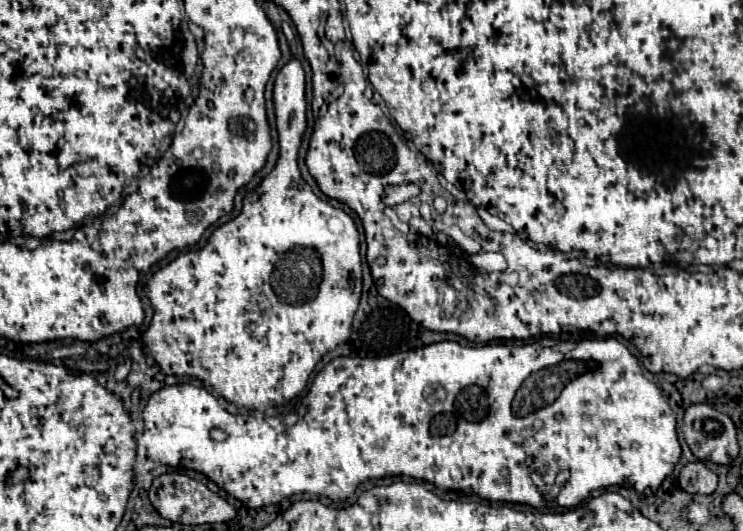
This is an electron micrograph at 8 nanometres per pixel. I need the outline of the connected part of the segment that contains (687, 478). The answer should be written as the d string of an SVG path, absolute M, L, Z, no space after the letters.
M690 462L680 472L680 488L690 494L710 494L718 486L718 476L702 462Z

